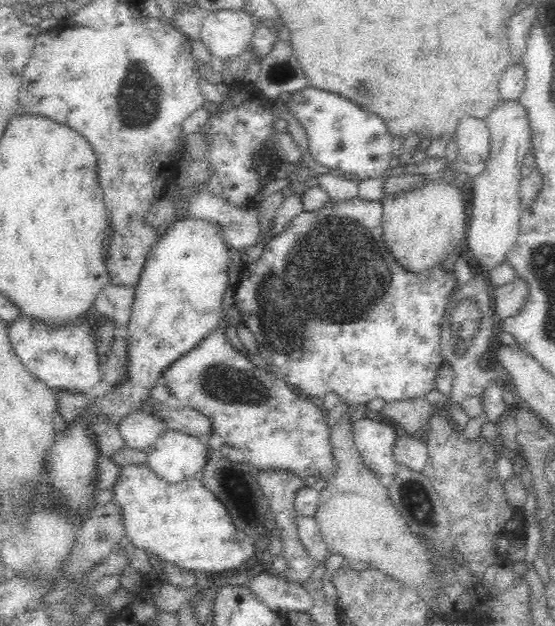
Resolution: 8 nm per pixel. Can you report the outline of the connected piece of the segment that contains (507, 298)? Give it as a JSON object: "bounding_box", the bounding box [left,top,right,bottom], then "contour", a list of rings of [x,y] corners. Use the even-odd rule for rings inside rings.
{"bounding_box":[494,276,529,321],"contour":[[[516,276],[512,282],[495,287],[494,307],[498,321],[508,316],[516,316],[516,313],[524,303],[529,293],[529,284],[525,278]]]}

